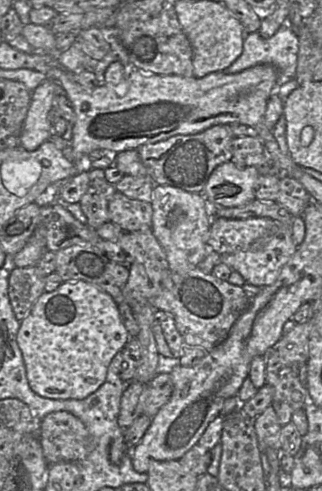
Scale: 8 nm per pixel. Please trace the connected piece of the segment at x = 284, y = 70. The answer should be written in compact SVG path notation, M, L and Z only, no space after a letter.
M284 23L270 38L262 38L258 32L246 34L243 50L237 60L222 72L236 74L256 65L271 65L277 70L277 87L295 78L299 50L299 37L291 25Z

